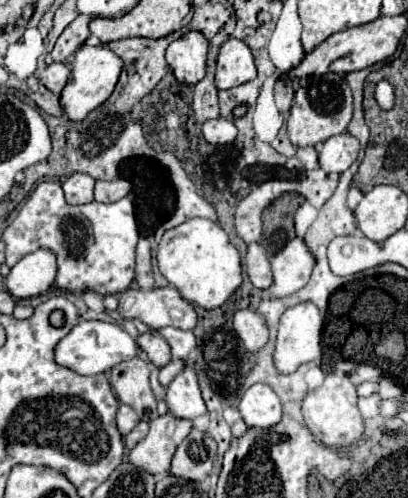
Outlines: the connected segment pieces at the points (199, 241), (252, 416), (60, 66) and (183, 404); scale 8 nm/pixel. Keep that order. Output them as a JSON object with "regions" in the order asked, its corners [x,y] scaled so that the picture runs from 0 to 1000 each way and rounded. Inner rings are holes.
{"regions":[[[[471,440],[407,464],[392,484],[382,520],[392,548],[417,564],[417,572],[426,572],[461,608],[480,608],[495,620],[544,616],[593,572],[583,500],[569,492],[554,464],[515,440]],[[417,468],[426,472],[417,476]]],[[[623,769],[598,797],[588,801],[588,833],[608,857],[657,861],[676,853],[691,837],[691,817],[681,793],[662,781],[662,773]]],[[[127,127],[98,147],[98,167],[142,191],[152,187],[167,155],[172,155],[172,139],[157,127]]],[[[456,725],[446,749],[436,749],[407,781],[407,809],[422,833],[446,841],[480,841],[505,829],[505,813],[490,793],[485,761],[471,725]]]]}

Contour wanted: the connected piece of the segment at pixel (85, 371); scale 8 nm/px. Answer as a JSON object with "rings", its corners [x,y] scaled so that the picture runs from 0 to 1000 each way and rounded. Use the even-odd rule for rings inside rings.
{"rings":[[[196,645],[137,697],[137,729],[196,753],[240,753],[270,745],[279,733],[319,725],[333,713],[338,713],[333,685],[284,649],[255,645]]]}

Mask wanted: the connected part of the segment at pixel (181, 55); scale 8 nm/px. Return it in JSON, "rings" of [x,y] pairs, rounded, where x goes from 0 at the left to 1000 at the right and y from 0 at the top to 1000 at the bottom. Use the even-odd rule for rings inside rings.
{"rings":[[[461,62],[407,98],[407,122],[446,171],[475,171],[505,151],[510,82],[490,62]]]}

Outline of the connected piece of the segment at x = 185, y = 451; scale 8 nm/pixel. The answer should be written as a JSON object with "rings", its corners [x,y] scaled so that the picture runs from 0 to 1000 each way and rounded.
{"rings":[[[471,861],[466,873],[436,894],[422,934],[417,934],[417,954],[451,958],[466,966],[500,966],[520,942],[520,926],[505,910],[505,894],[495,882],[495,869]]]}

